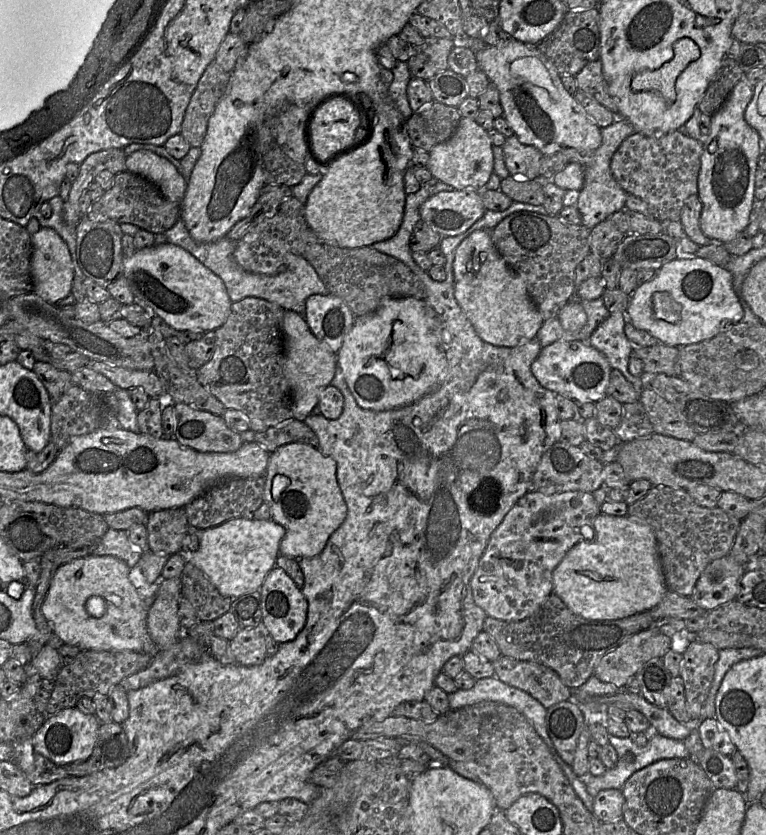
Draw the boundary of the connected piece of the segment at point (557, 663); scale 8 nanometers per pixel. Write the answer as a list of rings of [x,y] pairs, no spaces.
[[[551,593],[533,615],[522,621],[503,621],[486,616],[483,631],[494,639],[502,656],[548,667],[557,673],[564,685],[574,691],[593,675],[598,661],[606,653],[616,649],[632,635],[648,629],[655,621],[650,611],[614,621],[587,620],[573,613],[556,594]]]

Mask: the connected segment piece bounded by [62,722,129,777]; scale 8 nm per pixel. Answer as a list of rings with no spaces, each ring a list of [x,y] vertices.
[[[100,723],[98,738],[91,756],[65,767],[68,777],[84,777],[103,769],[116,768],[129,757],[129,743],[119,723]]]

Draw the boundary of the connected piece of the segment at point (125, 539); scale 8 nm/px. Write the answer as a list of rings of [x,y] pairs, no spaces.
[[[108,529],[100,540],[93,556],[113,556],[123,560],[130,568],[135,567],[143,552],[133,546],[127,531]]]

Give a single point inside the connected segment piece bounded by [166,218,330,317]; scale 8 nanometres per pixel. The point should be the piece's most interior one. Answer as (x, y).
(290, 288)

